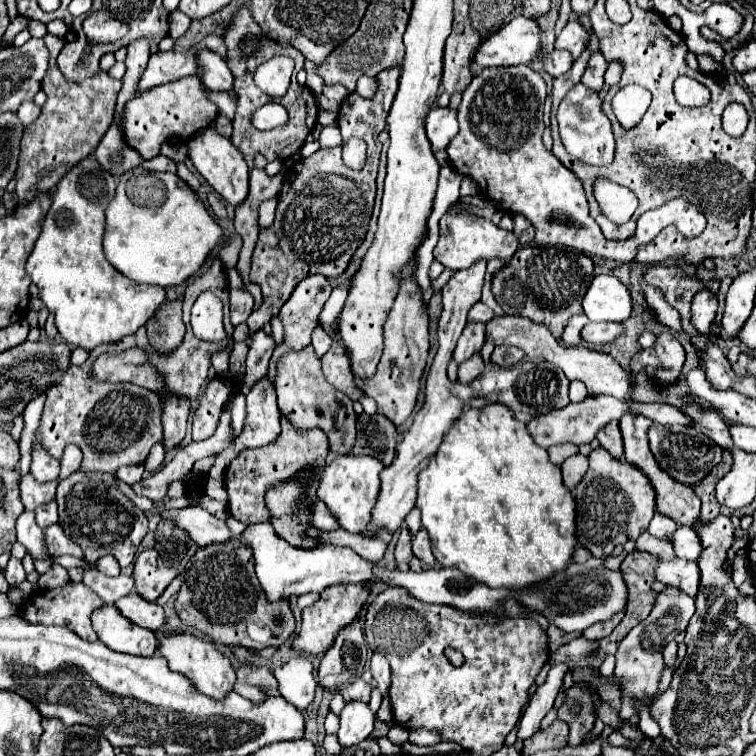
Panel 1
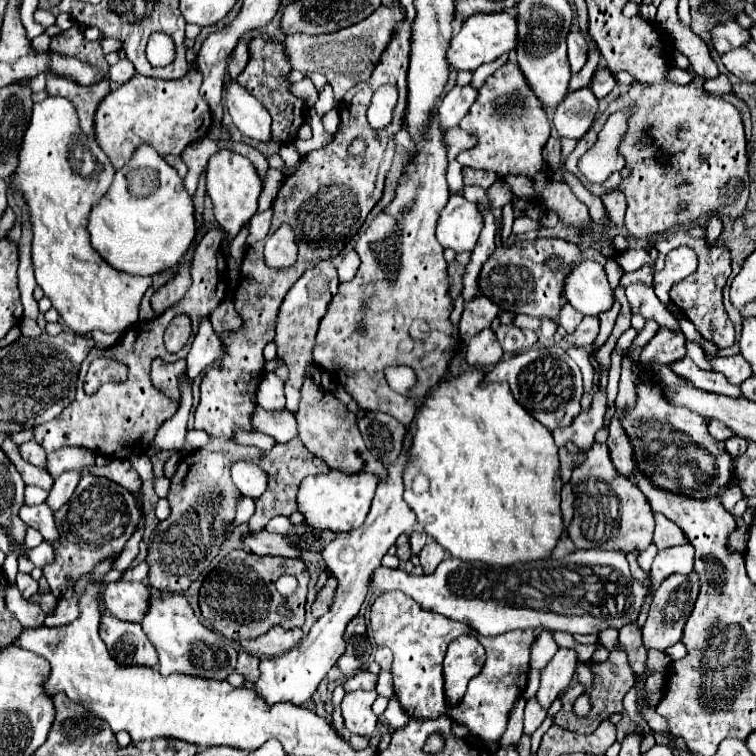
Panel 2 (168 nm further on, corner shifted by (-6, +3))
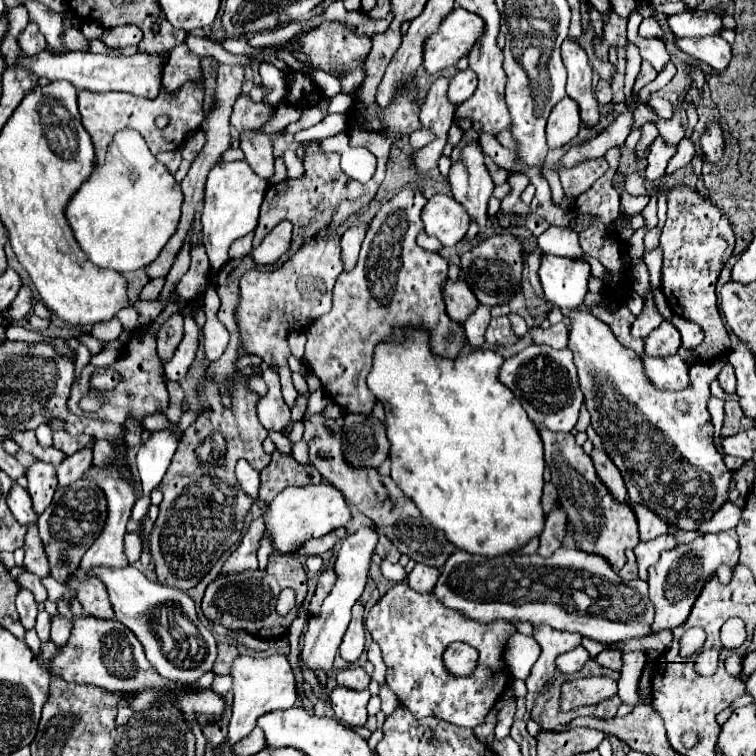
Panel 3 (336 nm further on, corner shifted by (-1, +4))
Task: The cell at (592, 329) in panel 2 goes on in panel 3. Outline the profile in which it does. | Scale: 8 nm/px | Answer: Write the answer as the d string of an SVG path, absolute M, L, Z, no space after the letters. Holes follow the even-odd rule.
M559 322L559 324L551 326L549 330L531 328L531 342L533 344L547 344L551 348L565 348L567 346L567 326L565 326L565 322Z

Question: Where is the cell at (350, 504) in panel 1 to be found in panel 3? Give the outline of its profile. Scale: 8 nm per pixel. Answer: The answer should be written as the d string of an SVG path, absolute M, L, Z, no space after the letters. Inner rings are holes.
M309 484L305 488L289 486L269 504L269 512L263 516L265 536L271 538L279 554L293 556L301 544L313 538L321 538L339 526L347 526L351 520L349 506L343 494L329 484Z

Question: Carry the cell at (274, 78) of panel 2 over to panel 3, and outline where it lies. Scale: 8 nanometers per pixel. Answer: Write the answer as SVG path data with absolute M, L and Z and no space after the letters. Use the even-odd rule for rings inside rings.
M239 96L235 106L233 106L233 114L231 114L231 126L235 130L257 130L261 128L271 116L273 116L273 108L265 106L261 102L251 102L247 96Z

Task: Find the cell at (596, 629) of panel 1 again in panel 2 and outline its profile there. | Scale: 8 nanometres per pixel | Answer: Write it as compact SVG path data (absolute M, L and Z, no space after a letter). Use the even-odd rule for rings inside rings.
M604 629L604 633L598 633L598 641L600 641L600 643L608 643L610 657L608 657L604 663L598 663L598 665L592 665L592 667L590 667L590 671L594 673L594 687L592 687L592 691L590 691L590 701L592 701L590 715L588 715L586 719L576 719L576 717L574 717L572 705L574 705L576 697L584 693L584 685L572 683L572 685L568 687L568 691L562 695L562 709L560 709L560 711L556 713L556 717L554 717L554 723L556 723L556 725L566 727L566 729L574 729L574 731L580 733L580 735L590 735L590 733L594 733L594 729L596 729L604 719L608 719L612 713L620 713L620 711L622 711L622 697L624 697L626 691L636 683L636 673L630 669L626 651L620 649L620 643L618 643L618 629Z

